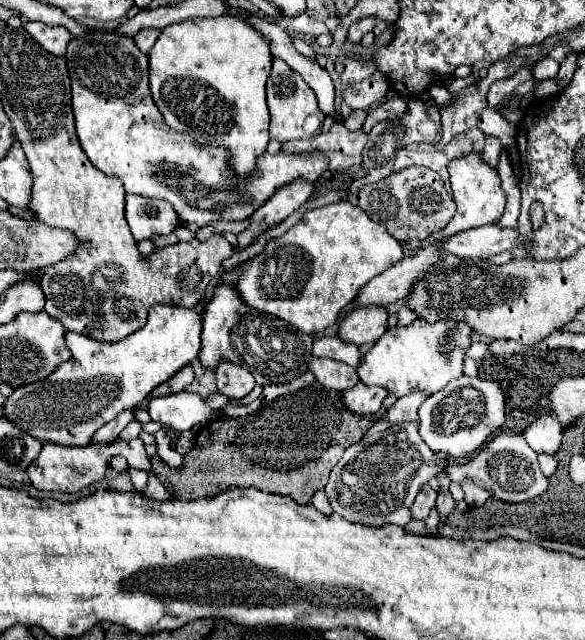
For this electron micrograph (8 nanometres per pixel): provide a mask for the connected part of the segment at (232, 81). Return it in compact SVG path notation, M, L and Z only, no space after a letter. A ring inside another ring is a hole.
M238 18L184 20L164 28L150 54L150 92L168 128L190 134L198 144L220 146L228 152L228 168L236 178L252 178L258 158L268 146L266 80L272 68L272 54L264 36Z

